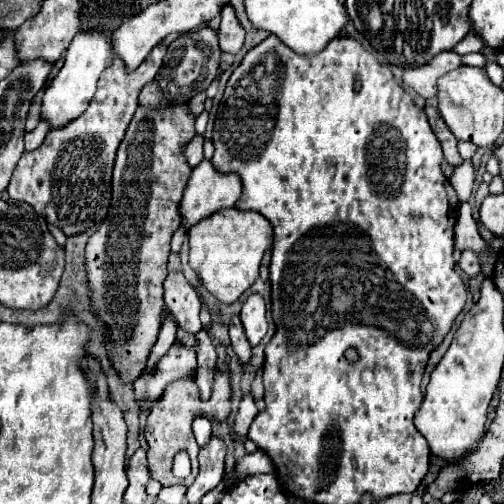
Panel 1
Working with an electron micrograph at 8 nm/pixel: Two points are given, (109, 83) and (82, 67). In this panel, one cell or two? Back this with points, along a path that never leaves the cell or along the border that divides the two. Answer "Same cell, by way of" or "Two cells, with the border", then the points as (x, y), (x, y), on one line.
Two cells, with the border (49, 131), (63, 128), (66, 124), (79, 118), (88, 109), (96, 93), (97, 83), (102, 72), (106, 70), (114, 58)

